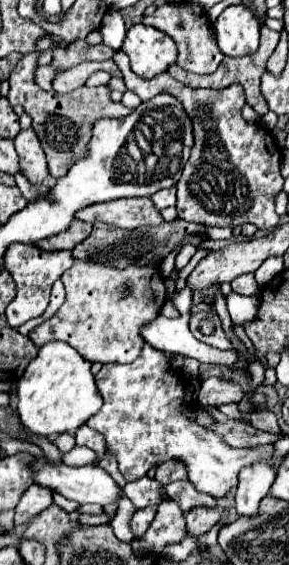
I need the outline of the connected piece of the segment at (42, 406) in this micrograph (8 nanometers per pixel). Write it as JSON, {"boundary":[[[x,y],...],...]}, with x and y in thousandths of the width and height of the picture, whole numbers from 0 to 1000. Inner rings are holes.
{"boundary":[[[166,605],[138,616],[131,630],[90,648],[62,673],[62,736],[90,761],[138,772],[194,772],[256,765],[353,719],[353,701],[332,690],[311,641],[298,641],[249,612],[221,605]]]}

